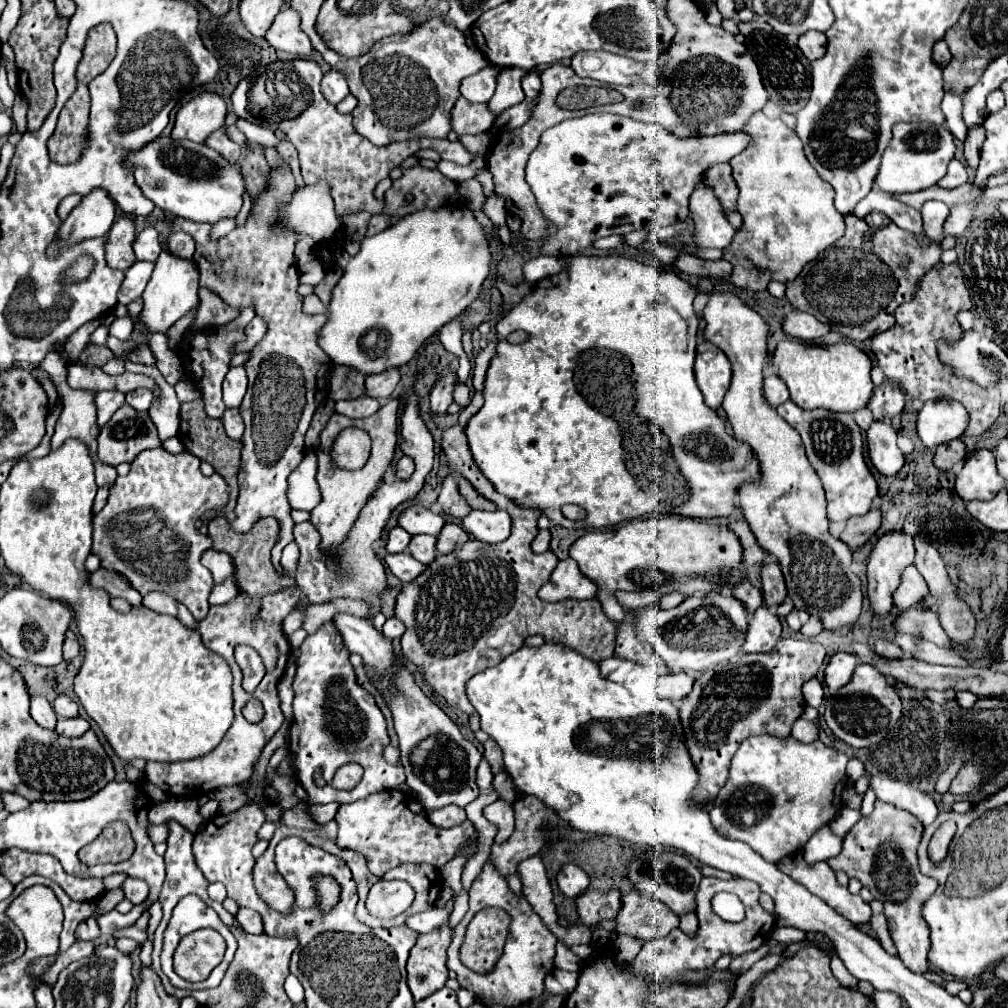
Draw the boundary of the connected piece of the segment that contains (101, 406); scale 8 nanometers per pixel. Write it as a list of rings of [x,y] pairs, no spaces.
[[[105,390],[105,392],[97,392],[97,398],[95,398],[95,406],[97,406],[97,424],[103,426],[107,424],[109,416],[115,414],[115,410],[119,406],[125,404],[125,396],[117,390]]]

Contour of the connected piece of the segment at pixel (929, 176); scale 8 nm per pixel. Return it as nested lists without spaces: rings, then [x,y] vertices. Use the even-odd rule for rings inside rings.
[[[927,122],[917,124],[897,124],[893,128],[893,138],[881,156],[881,166],[875,176],[875,186],[889,194],[917,192],[937,184],[947,172],[947,164],[955,154],[953,136],[945,126],[935,126]]]

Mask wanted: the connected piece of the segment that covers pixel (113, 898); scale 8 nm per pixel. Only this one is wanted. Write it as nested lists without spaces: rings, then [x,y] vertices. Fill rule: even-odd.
[[[115,888],[115,890],[111,890],[111,892],[105,892],[101,898],[97,898],[95,900],[95,904],[97,904],[97,910],[95,910],[95,918],[99,918],[99,916],[103,916],[103,914],[107,914],[107,912],[111,912],[121,900],[123,900],[125,896],[123,896],[123,892],[121,892],[121,888]]]

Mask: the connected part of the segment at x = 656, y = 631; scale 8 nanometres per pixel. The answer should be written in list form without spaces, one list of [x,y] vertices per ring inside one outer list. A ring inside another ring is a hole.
[[[709,592],[705,596],[687,596],[683,604],[673,610],[637,608],[635,630],[639,640],[651,644],[673,672],[707,670],[711,664],[729,660],[741,652],[747,634],[747,610],[741,600],[735,600],[735,596]]]

